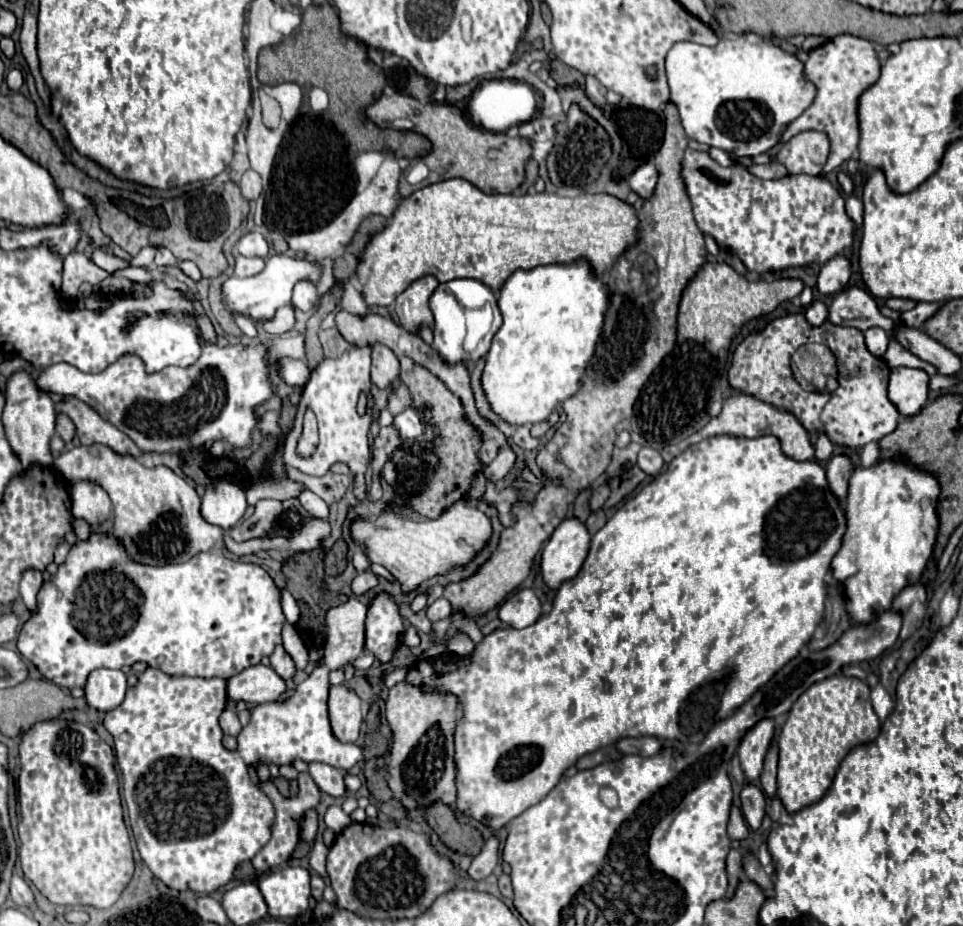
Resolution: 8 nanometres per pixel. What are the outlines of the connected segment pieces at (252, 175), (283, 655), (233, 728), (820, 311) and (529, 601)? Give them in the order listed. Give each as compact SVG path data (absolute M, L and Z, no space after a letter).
M252 169L246 171L242 181L240 181L240 191L242 191L244 199L256 201L260 197L260 193L262 193L262 179L260 179L260 175L256 171L252 171Z
M278 645L278 647L274 649L274 653L270 655L270 665L272 665L272 669L274 669L284 681L294 679L294 675L296 675L294 661L292 661L292 657L284 651L282 645Z
M224 709L224 713L220 715L220 727L224 731L224 735L232 735L232 737L238 737L238 733L242 731L242 725L238 721L238 715L230 709Z
M812 301L808 307L806 307L806 319L812 323L812 325L822 325L828 317L828 307L822 303L822 301Z
M518 589L506 597L506 601L498 607L498 617L502 623L524 629L532 625L542 615L540 601L532 589Z

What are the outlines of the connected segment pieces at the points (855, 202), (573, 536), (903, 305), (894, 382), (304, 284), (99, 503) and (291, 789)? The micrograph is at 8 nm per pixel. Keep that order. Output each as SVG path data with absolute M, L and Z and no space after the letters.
M848 197L846 199L846 213L848 213L848 217L852 217L852 221L856 225L860 225L862 223L862 201L856 197Z
M576 517L564 519L542 549L542 577L546 585L558 589L562 581L572 579L580 571L588 547L590 533L586 525Z
M892 297L892 299L886 299L886 305L894 311L906 311L906 309L912 309L916 303L912 299L898 299L898 297Z
M894 367L888 381L888 399L902 417L912 417L920 413L928 399L928 375L920 369Z
M300 281L292 291L292 305L300 311L310 311L318 303L318 291L310 281Z
M72 481L72 513L76 519L84 519L92 527L100 527L110 517L110 497L108 493L94 483Z
M272 777L274 785L278 787L278 791L284 795L284 797L294 797L298 793L298 785L296 781L288 781L284 777Z

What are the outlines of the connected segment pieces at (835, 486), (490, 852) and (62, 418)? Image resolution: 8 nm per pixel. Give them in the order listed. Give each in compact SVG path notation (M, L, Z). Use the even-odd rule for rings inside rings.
M834 455L828 461L828 467L826 467L828 485L830 485L832 493L836 493L836 499L840 501L840 505L846 499L846 493L848 493L850 473L852 473L852 465L850 465L850 459L846 455Z
M492 837L480 855L476 855L472 859L472 865L468 869L468 875L474 879L474 881L480 881L480 879L486 879L494 867L496 867L496 861L498 861L498 839Z
M64 413L56 415L56 433L64 439L66 445L72 441L76 431L74 431L74 423L72 423L72 419L68 415L64 415Z

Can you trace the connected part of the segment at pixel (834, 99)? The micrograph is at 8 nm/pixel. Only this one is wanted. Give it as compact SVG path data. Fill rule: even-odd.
M840 35L812 49L810 59L806 61L806 77L818 89L816 99L796 121L792 121L792 125L788 125L788 129L784 131L784 137L780 137L780 145L768 151L770 157L776 159L778 149L796 133L816 129L816 131L824 131L830 137L830 145L832 145L830 157L822 175L840 167L844 161L848 161L858 149L858 97L878 81L878 75L880 75L878 57L876 57L876 51L872 49L872 43L868 43L866 39Z

